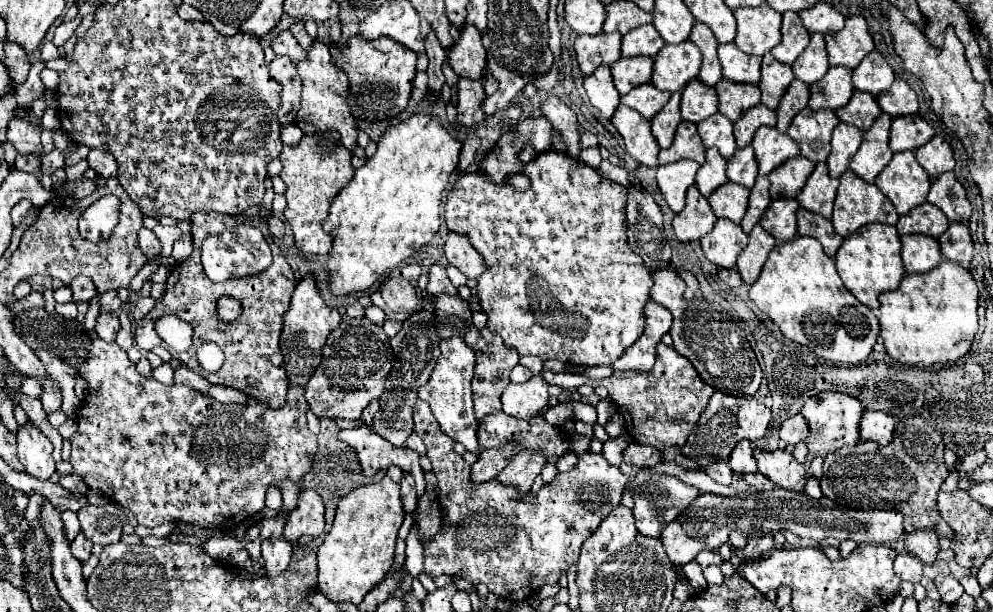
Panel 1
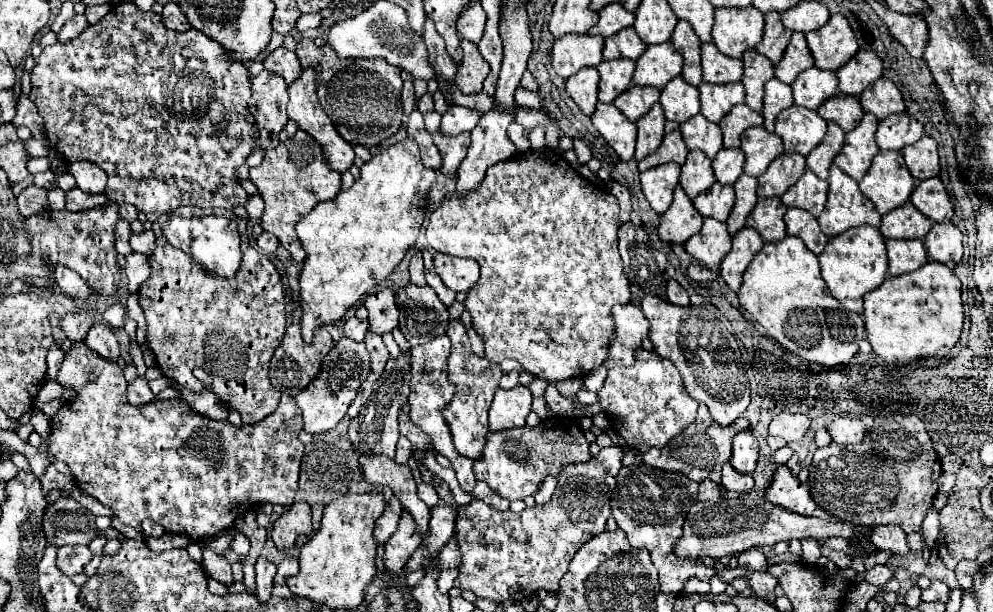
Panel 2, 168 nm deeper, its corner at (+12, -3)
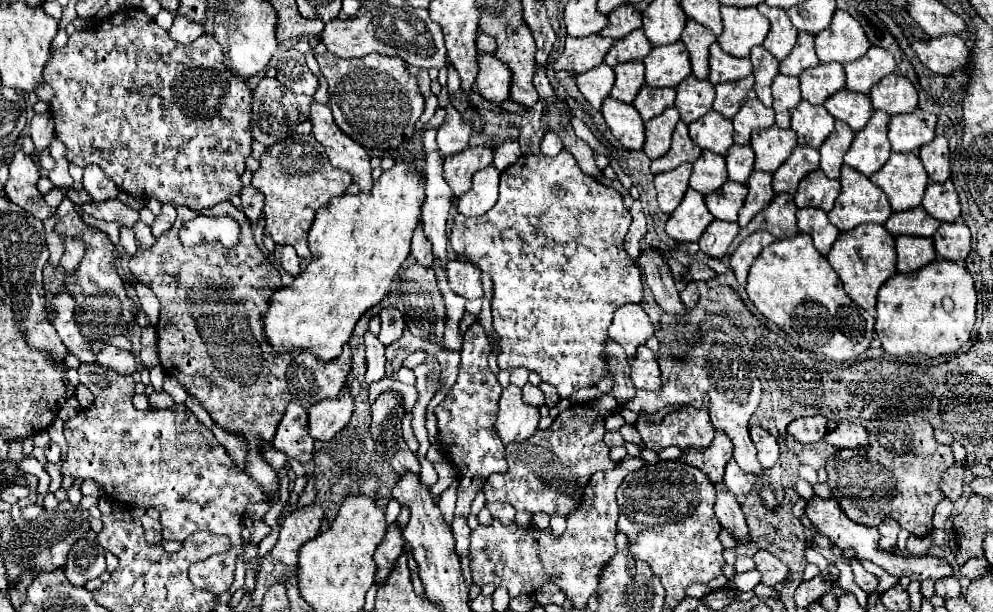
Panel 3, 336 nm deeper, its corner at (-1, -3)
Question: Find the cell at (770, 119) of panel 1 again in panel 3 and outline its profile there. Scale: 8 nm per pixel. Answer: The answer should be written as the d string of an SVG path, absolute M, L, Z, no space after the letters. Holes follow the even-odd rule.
M757 98L749 100L741 106L741 110L733 116L733 140L739 146L749 144L749 136L757 128L769 128L775 124L775 112L773 108L765 108Z

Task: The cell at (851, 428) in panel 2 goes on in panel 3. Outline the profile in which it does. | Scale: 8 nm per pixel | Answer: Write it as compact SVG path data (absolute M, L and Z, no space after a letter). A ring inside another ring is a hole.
M841 422L835 430L827 432L823 440L835 448L865 448L869 444L867 430L855 422Z

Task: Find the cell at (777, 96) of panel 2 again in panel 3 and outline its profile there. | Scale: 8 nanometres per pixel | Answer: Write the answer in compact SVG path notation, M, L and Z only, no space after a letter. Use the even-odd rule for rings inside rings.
M777 74L773 80L773 110L779 128L789 128L789 110L801 102L801 90L797 78Z

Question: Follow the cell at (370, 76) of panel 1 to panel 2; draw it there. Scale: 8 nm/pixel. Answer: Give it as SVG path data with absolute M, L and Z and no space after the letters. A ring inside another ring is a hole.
M300 38L296 44L296 56L302 68L316 70L316 94L336 126L338 134L350 144L362 144L368 148L380 146L384 140L394 136L402 126L402 78L400 68L388 64L386 60L342 60L334 56L328 44L316 48L310 40Z

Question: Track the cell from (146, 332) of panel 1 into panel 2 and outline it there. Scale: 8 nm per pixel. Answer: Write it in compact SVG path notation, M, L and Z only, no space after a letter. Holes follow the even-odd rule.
M179 207L152 224L152 232L158 240L148 256L152 276L138 288L140 306L148 322L146 342L156 356L156 366L166 378L192 392L202 392L204 384L192 376L192 370L196 366L204 368L214 378L208 390L218 394L226 408L236 410L244 424L256 424L272 414L280 402L280 392L270 384L268 366L274 348L278 348L284 338L284 286L272 260L252 248L246 234L246 220L242 218L238 218L238 234L244 260L242 268L232 278L204 274L192 256L166 244L161 227L172 214L193 218L210 214L207 210Z

